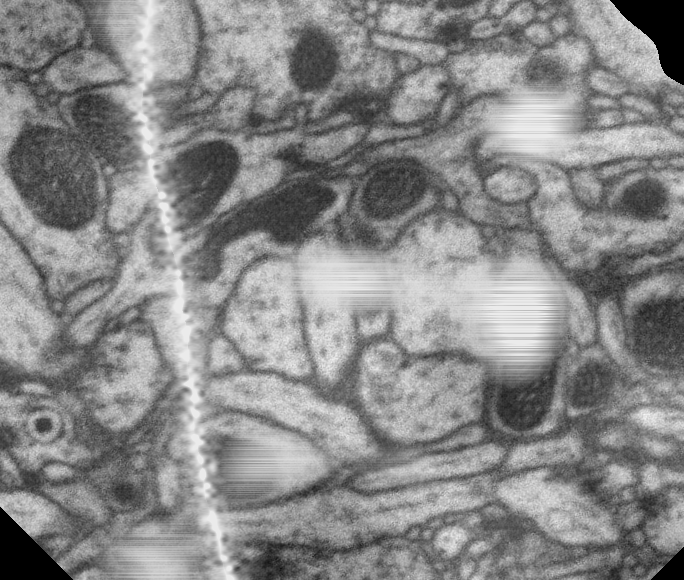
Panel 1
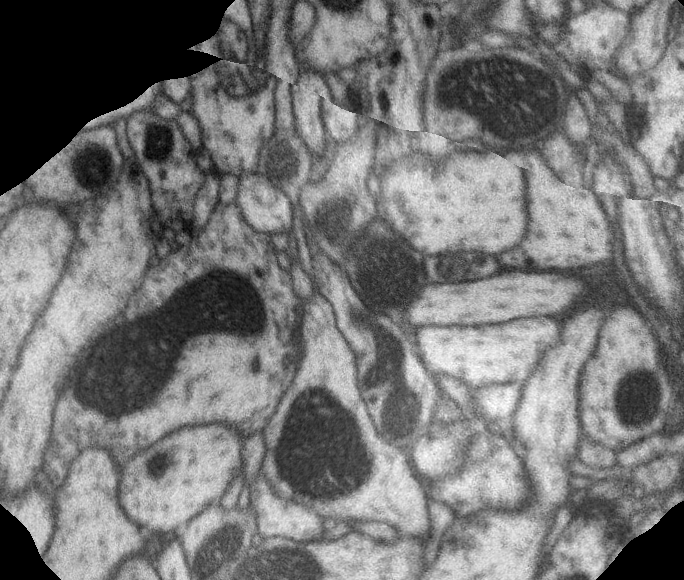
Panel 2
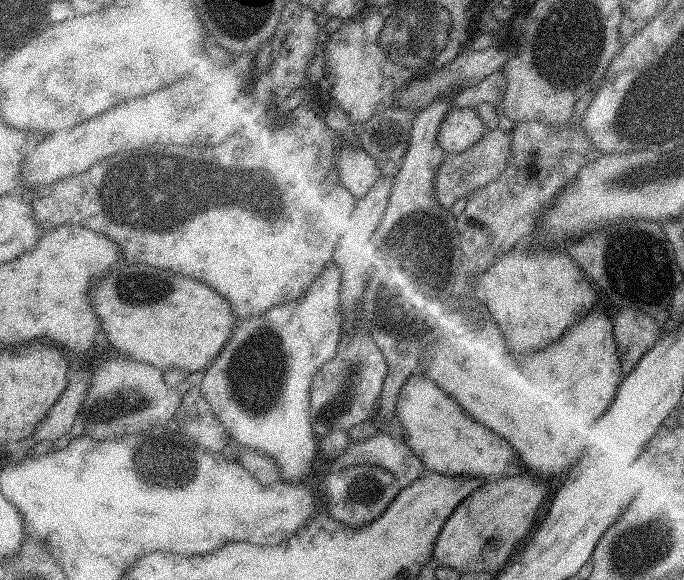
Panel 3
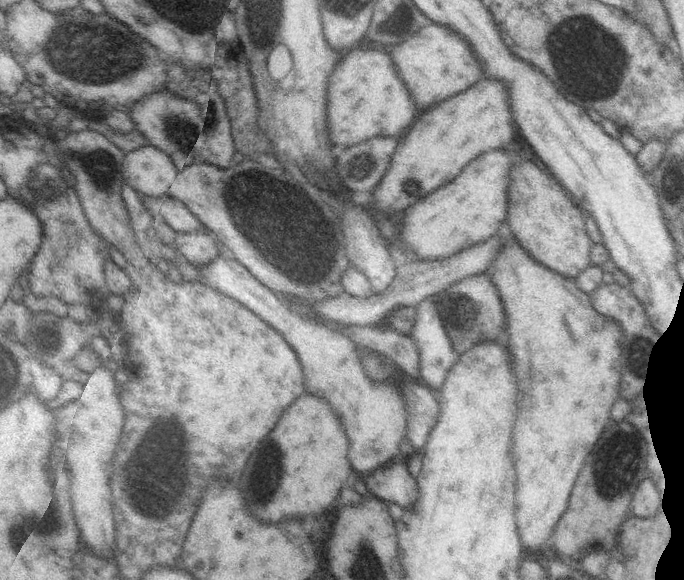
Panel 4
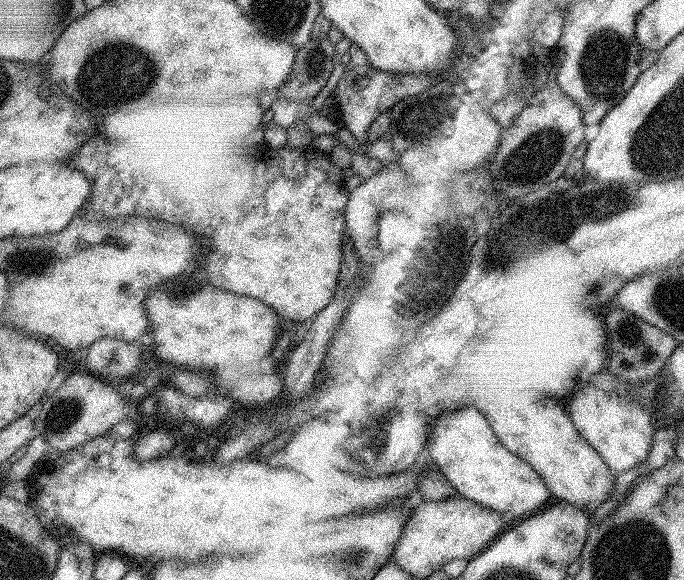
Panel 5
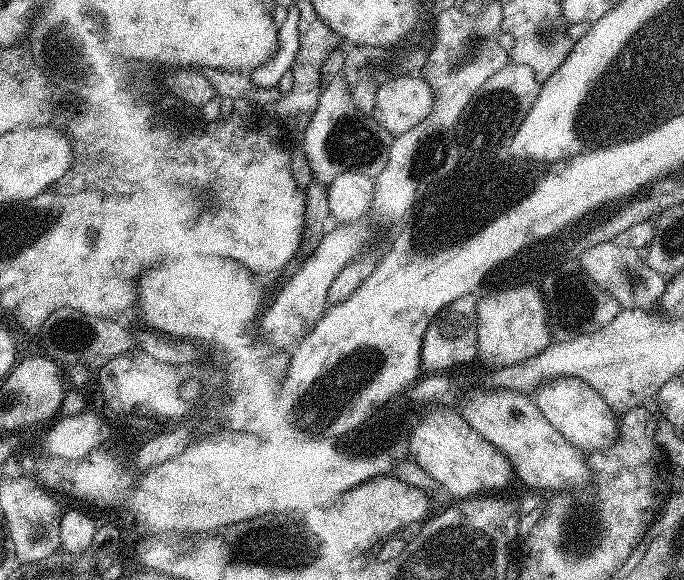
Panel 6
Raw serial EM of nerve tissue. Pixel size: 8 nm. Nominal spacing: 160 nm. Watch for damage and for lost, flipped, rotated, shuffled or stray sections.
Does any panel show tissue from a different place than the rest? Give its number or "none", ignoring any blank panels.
none

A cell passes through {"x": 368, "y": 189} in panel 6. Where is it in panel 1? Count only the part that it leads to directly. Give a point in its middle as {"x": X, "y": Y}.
{"x": 414, "y": 98}

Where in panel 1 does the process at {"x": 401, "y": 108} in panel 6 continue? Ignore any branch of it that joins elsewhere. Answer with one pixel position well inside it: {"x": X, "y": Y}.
{"x": 510, "y": 184}

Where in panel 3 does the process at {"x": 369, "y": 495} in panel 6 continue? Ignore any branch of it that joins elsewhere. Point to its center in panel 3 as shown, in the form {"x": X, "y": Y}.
{"x": 481, "y": 535}

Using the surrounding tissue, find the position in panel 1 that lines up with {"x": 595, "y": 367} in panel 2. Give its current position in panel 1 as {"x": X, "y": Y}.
{"x": 254, "y": 427}

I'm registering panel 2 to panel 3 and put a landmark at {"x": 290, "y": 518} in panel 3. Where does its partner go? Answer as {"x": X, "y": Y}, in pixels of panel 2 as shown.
{"x": 431, "y": 532}

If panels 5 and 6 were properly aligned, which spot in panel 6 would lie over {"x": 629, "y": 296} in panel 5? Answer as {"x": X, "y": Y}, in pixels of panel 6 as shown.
{"x": 572, "y": 262}

